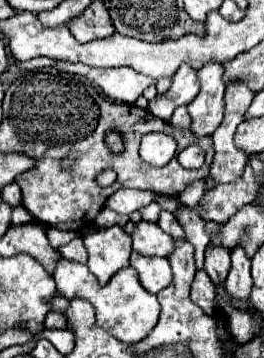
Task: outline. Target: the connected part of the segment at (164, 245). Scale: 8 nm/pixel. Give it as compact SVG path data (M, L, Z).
M138 222L132 232L132 250L144 256L168 256L174 248L174 238L162 232L156 224Z

